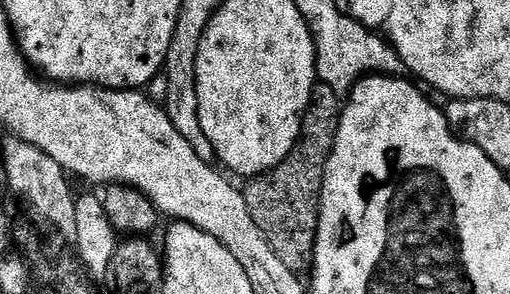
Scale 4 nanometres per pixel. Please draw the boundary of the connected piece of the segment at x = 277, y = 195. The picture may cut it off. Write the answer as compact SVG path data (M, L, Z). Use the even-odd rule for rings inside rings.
M319 86L302 125L302 138L299 139L294 152L282 163L282 171L273 167L263 175L255 175L244 188L252 221L256 221L264 238L270 235L267 239L268 245L274 243L273 247L286 247L286 251L290 251L290 255L286 255L286 265L296 273L309 272L314 262L322 178L326 172L326 163L330 159L330 151L334 147L342 109L339 92L330 87ZM302 227L306 227L306 231L302 231ZM298 247L302 247L302 259L298 259Z

